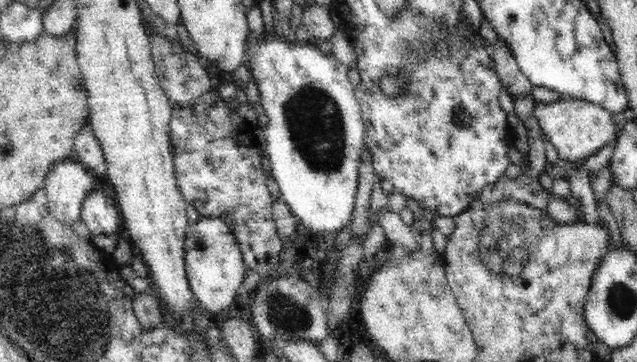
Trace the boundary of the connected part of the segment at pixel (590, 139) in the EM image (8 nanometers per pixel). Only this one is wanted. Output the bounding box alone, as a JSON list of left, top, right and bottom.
[532,99,617,162]

